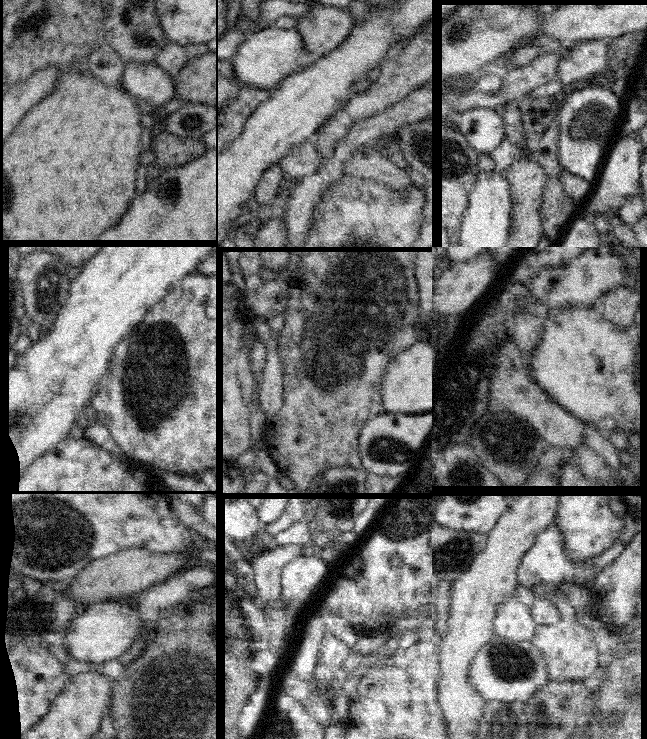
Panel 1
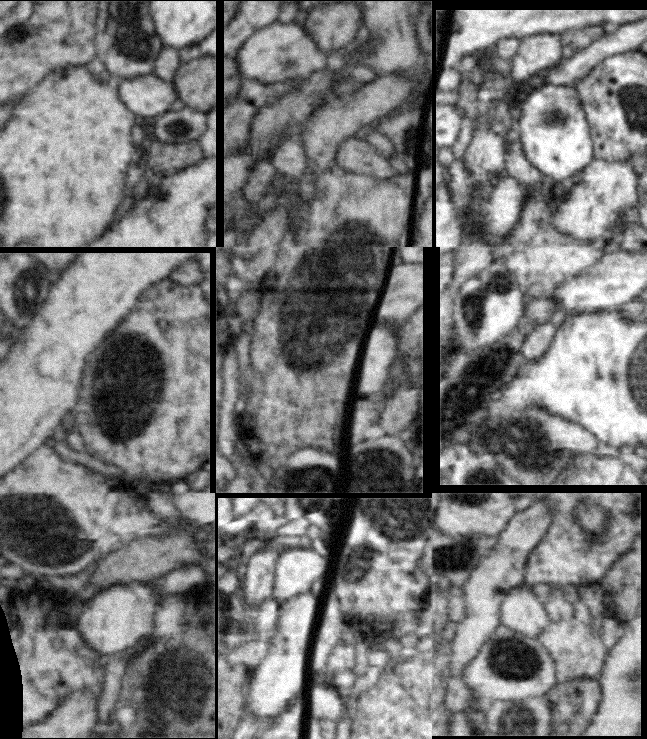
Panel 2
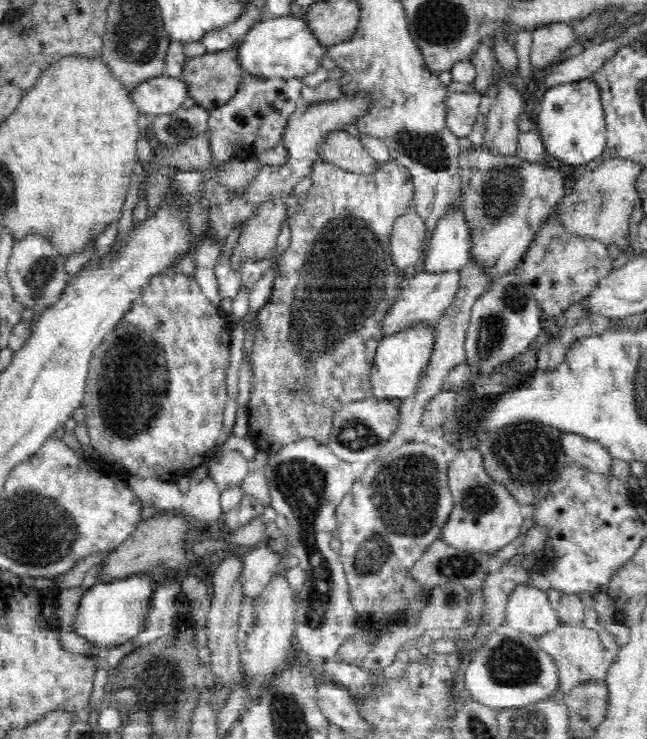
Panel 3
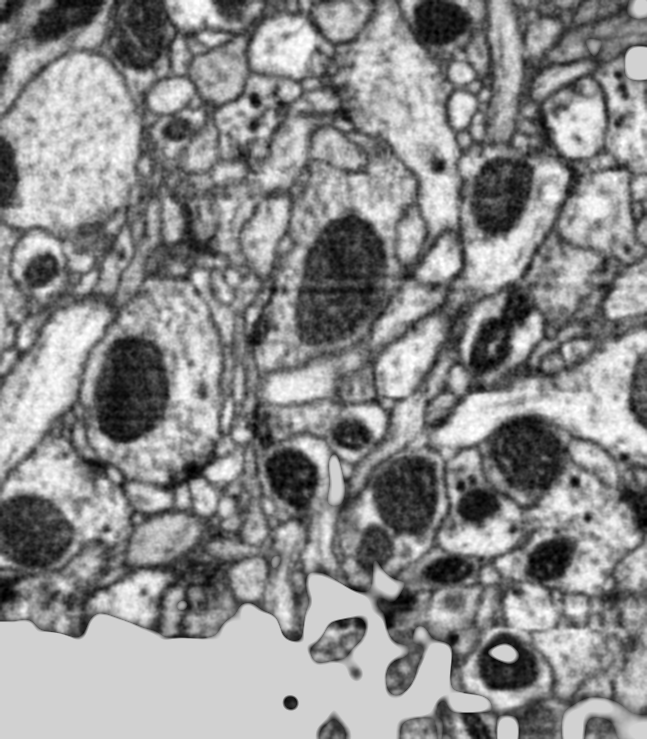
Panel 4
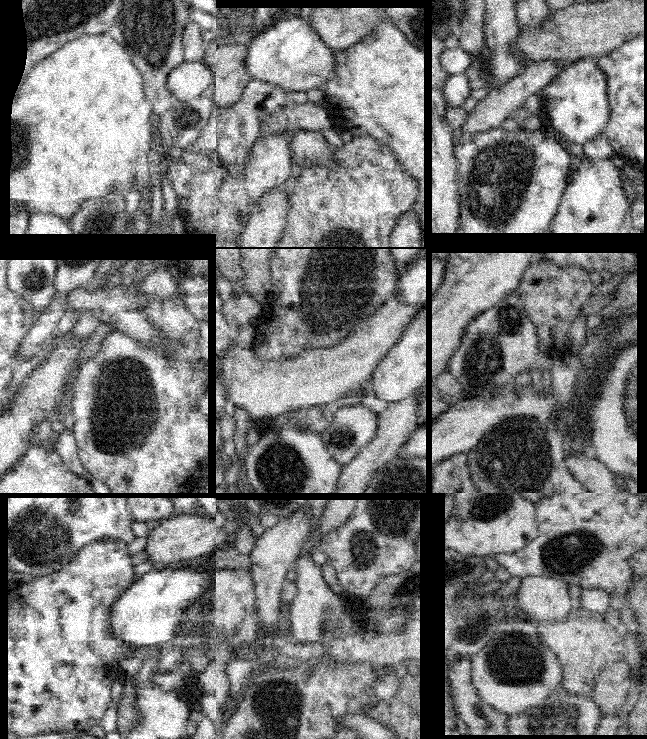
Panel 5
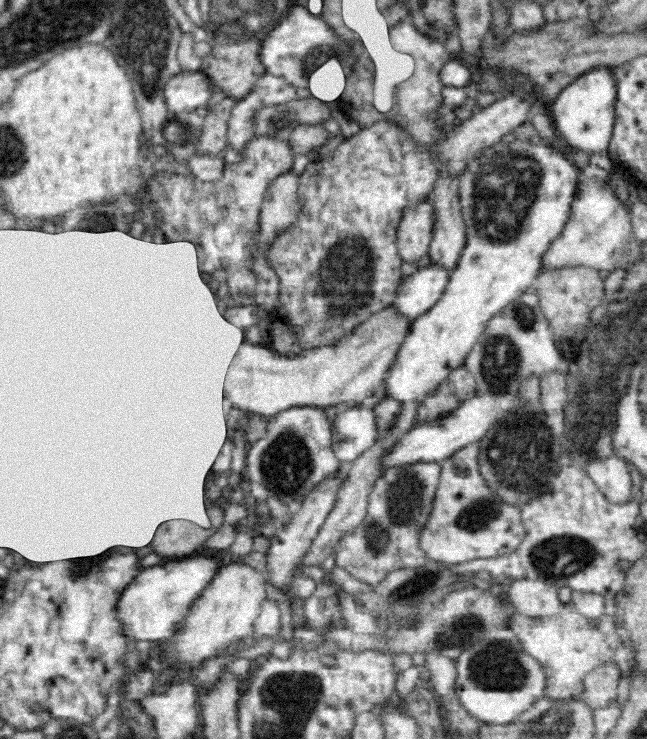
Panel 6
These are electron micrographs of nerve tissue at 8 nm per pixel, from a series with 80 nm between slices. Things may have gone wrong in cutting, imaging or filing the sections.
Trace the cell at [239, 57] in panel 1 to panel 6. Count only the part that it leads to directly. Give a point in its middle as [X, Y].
[302, 49]

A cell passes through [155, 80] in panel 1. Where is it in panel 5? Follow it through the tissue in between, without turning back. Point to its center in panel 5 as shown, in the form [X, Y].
[187, 82]

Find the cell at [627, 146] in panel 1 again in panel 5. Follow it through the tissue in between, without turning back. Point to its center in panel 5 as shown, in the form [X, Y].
[595, 213]

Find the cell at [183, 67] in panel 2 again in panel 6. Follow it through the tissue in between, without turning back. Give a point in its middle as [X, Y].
[234, 68]

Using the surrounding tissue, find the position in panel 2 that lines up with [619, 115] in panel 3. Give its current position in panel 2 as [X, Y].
[605, 123]

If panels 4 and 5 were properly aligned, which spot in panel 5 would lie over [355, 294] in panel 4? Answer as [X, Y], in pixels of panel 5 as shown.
[349, 296]

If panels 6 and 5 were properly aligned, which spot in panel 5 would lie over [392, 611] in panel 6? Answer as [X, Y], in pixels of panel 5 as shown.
[380, 618]

